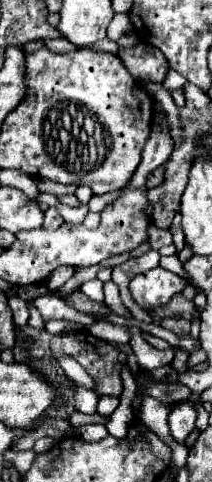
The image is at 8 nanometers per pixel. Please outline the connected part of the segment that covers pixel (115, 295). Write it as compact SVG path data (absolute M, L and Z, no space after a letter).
M109 280L109 282L103 284L103 292L105 292L105 300L103 300L103 304L105 304L113 314L119 314L119 316L131 316L129 310L121 304L119 290L117 290L117 286L115 286L113 280Z

